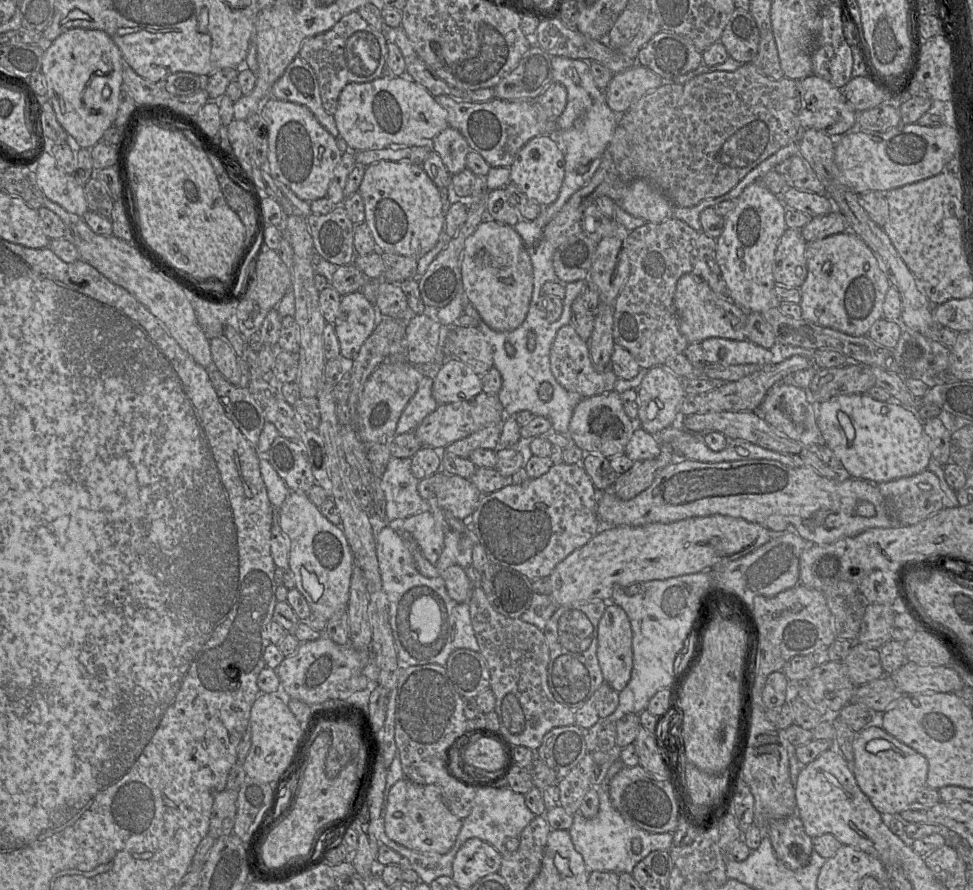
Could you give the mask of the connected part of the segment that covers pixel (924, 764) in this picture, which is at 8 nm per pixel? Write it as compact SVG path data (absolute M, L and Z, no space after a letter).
M867 726L856 733L852 772L861 791L883 817L894 817L917 802L918 793L927 786L928 760L901 743L882 728Z

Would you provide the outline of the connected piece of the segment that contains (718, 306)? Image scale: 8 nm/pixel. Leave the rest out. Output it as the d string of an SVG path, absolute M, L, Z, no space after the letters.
M684 274L677 281L674 305L680 332L689 344L707 338L747 339L747 311L719 297L702 278L694 274Z

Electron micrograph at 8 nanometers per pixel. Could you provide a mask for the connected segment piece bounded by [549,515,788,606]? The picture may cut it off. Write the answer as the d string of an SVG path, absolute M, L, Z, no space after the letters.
M723 515L692 517L668 524L652 523L638 527L615 526L601 530L586 545L572 552L554 568L549 576L550 596L558 606L591 600L610 601L615 587L699 573L716 565L735 561L757 550L772 538L786 533L788 532L773 532L742 518Z

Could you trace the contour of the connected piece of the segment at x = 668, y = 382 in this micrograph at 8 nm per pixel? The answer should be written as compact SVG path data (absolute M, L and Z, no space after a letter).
M664 366L647 370L637 389L639 410L636 425L657 435L680 418L680 404L686 392L681 379Z

